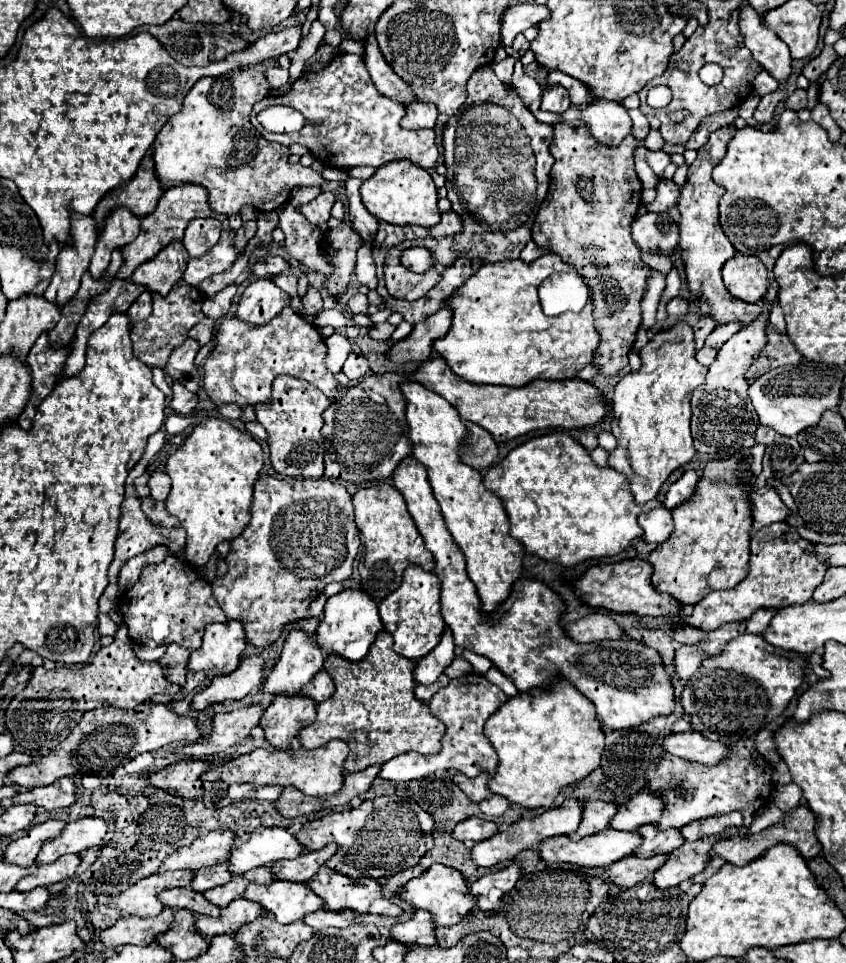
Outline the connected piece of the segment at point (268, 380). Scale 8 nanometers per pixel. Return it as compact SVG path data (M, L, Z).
M284 307L270 323L250 325L238 317L224 317L218 325L218 343L204 361L204 391L216 403L256 405L270 401L270 389L276 375L290 375L310 381L326 397L336 399L334 375L324 367L326 345L320 329L292 307Z

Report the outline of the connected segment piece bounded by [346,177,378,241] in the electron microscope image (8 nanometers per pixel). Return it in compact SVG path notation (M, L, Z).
M350 177L346 181L346 195L348 195L348 213L350 213L350 221L352 221L352 227L356 231L360 231L362 239L364 241L370 241L378 229L378 221L376 217L372 217L368 213L368 209L362 205L362 199L360 199L360 185L362 181L360 179L354 179Z

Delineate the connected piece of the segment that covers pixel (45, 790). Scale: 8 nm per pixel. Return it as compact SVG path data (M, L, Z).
M62 777L48 787L36 787L32 791L20 793L14 797L16 803L34 803L48 811L70 807L76 801L76 783L74 777Z

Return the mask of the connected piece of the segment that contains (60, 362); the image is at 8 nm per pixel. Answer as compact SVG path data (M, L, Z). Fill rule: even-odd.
M42 333L38 337L38 341L34 343L34 347L28 353L28 365L32 369L32 397L28 399L22 415L18 417L18 425L22 429L30 429L32 427L32 419L34 413L38 409L38 403L48 397L64 369L64 363L70 355L70 347L62 347L62 349L52 349L48 345L48 337L46 333Z

